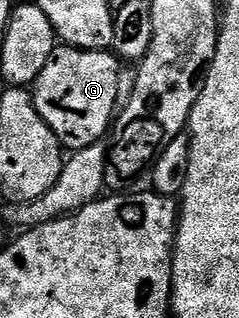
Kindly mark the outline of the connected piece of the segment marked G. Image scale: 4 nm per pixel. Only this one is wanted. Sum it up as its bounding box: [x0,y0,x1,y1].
[33,45,121,152]

